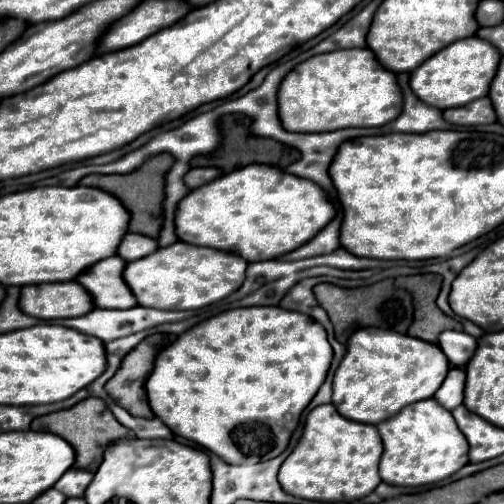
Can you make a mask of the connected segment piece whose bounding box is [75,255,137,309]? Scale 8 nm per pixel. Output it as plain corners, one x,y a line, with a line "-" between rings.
113,255
77,275
75,281
81,283
85,291
89,291
95,307
135,307
137,301
123,281
123,267
125,261
119,255

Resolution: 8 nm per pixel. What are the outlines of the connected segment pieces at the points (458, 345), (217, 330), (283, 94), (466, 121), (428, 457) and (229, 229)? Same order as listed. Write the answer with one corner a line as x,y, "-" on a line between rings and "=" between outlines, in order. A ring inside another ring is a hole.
443,331
439,335
439,347
443,349
451,365
465,367
477,349
477,341
463,331
=
252,306
229,309
211,317
165,347
147,379
147,397
153,413
175,433
217,453
231,465
261,463
281,455
295,431
303,409
323,385
331,367
333,349
327,333
309,315
280,306
=
337,49
299,63
277,89
279,119
287,131
323,133
347,127
381,127
401,113
401,89
391,71
385,71
365,49
=
487,97
477,99
473,103
467,103
465,107
453,107
443,111
443,119
451,125
487,125
495,123
495,111
=
425,399
407,405
395,417
379,423
377,429
385,445
379,463
379,475
389,485
417,487
436,484
437,481
451,477
463,465
469,463
469,445
465,443
465,435
461,435
451,411
441,407
435,399
=
247,165
191,189
177,205
175,231
179,241
227,251
253,263
301,247
333,217
333,205
313,181
285,175
269,165

